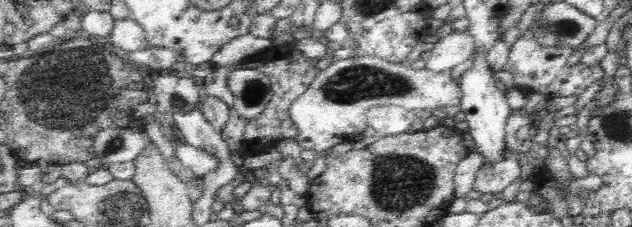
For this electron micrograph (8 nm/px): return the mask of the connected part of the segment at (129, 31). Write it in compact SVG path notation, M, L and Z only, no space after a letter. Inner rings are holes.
M130 18L113 21L107 45L118 47L126 52L138 51L148 46L144 28Z

